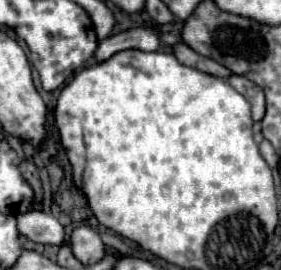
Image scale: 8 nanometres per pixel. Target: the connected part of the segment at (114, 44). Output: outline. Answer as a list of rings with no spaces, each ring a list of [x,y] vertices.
[[[137,27],[137,29],[129,29],[125,33],[117,33],[111,35],[103,41],[99,41],[97,47],[97,61],[105,61],[111,55],[115,55],[117,51],[123,49],[141,49],[141,51],[157,51],[159,49],[159,33],[155,29],[145,29],[145,27]]]

